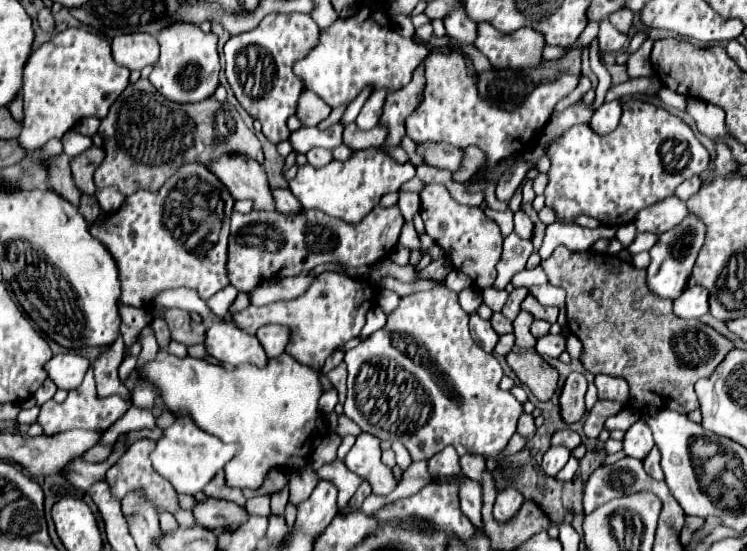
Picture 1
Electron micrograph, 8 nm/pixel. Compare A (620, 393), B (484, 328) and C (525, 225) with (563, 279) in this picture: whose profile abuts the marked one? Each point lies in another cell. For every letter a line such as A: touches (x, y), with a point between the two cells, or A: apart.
A: touches (618, 376)
B: apart
C: apart

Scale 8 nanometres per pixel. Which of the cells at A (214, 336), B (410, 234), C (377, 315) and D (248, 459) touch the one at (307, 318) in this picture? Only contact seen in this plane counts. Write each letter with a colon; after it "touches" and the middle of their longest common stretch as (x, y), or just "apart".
A: touches (242, 329)
B: apart
C: touches (365, 319)
D: touches (301, 362)

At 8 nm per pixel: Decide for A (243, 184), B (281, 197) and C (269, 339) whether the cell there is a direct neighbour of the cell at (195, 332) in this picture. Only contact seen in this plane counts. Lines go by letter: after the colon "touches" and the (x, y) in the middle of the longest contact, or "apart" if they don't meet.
A: apart
B: apart
C: apart

